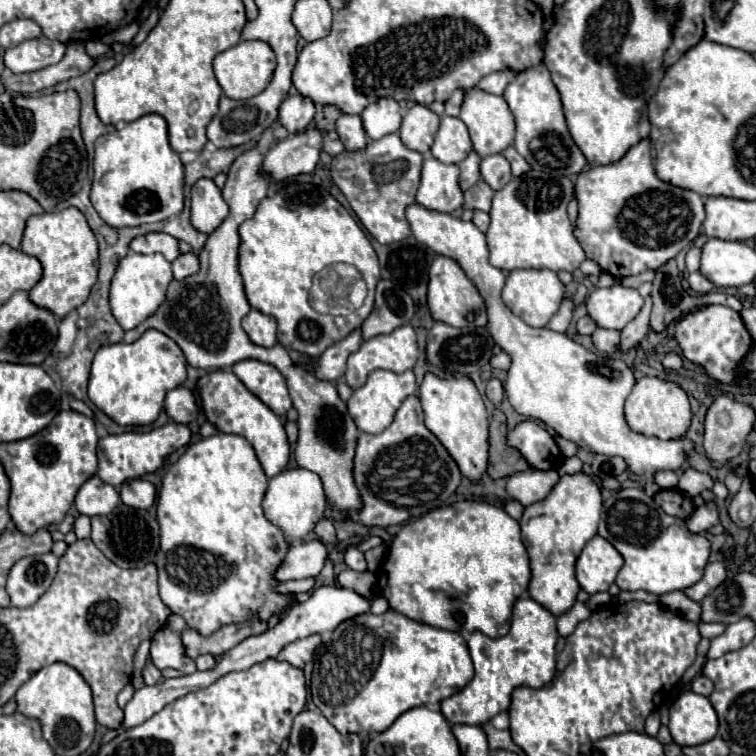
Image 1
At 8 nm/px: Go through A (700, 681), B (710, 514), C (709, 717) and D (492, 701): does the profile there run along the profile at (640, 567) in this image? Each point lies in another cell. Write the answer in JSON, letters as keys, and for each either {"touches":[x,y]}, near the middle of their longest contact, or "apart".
{"A":"apart","B":{"touches":[692,531]},"C":"apart","D":"apart"}

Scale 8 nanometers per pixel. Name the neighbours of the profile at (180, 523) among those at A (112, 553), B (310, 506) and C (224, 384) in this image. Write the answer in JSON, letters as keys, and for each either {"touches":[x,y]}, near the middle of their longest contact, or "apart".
{"A":{"touches":[159,537]},"B":{"touches":[268,519]},"C":{"touches":[252,447]}}

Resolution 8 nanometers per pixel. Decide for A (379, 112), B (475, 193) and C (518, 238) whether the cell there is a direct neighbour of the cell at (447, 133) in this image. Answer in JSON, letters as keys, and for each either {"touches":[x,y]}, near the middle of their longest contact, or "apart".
{"A":"apart","B":"apart","C":"apart"}

